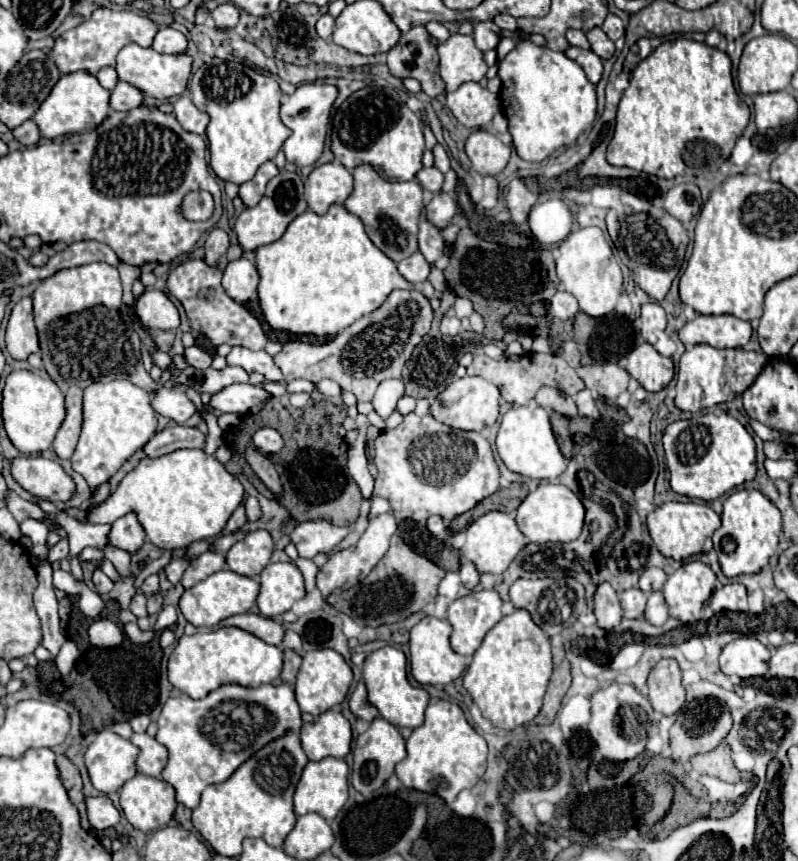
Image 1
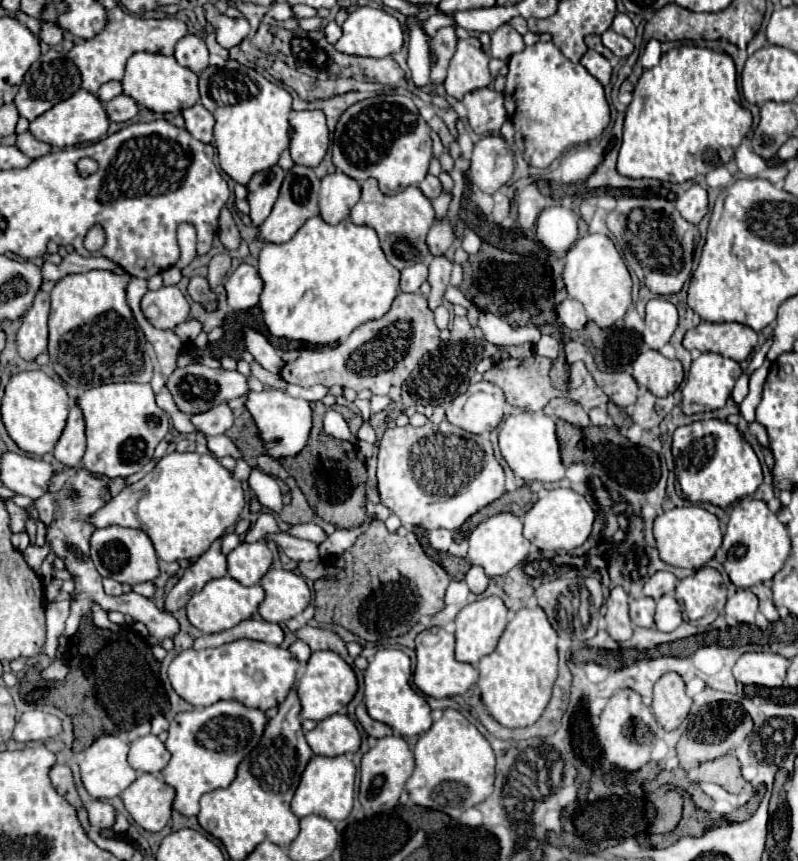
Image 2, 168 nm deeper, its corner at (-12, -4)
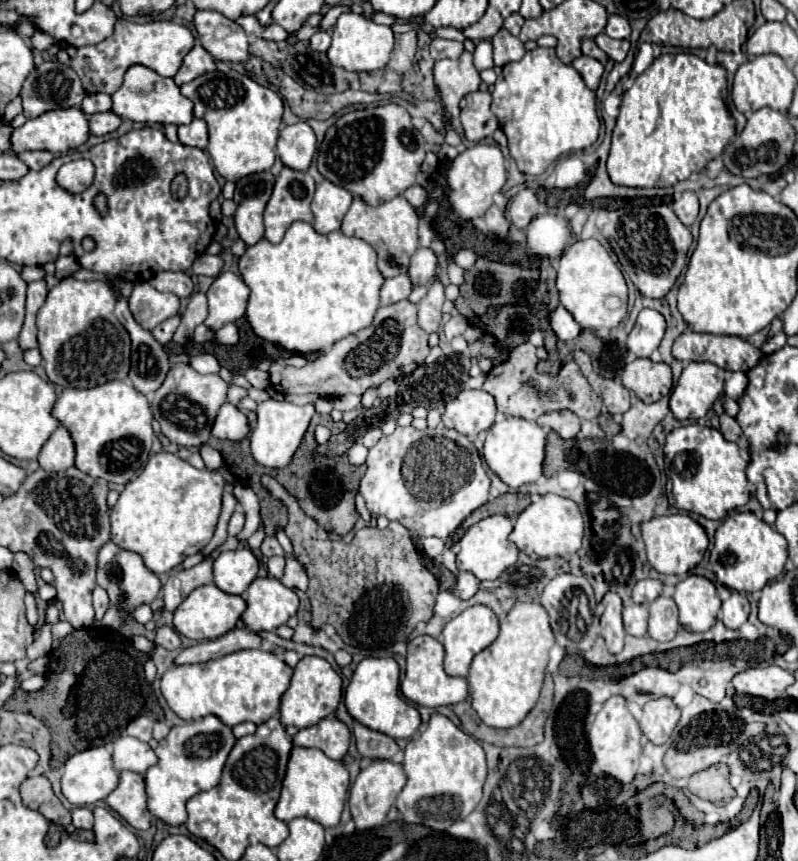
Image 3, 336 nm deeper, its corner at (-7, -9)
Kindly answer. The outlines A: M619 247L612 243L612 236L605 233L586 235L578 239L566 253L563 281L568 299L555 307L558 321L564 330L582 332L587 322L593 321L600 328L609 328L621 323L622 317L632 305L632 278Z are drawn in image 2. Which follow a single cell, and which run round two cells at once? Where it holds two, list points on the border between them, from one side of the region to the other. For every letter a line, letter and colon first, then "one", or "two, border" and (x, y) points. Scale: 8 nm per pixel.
A: two, border (569, 298), (575, 298), (583, 306), (585, 315), (589, 320)

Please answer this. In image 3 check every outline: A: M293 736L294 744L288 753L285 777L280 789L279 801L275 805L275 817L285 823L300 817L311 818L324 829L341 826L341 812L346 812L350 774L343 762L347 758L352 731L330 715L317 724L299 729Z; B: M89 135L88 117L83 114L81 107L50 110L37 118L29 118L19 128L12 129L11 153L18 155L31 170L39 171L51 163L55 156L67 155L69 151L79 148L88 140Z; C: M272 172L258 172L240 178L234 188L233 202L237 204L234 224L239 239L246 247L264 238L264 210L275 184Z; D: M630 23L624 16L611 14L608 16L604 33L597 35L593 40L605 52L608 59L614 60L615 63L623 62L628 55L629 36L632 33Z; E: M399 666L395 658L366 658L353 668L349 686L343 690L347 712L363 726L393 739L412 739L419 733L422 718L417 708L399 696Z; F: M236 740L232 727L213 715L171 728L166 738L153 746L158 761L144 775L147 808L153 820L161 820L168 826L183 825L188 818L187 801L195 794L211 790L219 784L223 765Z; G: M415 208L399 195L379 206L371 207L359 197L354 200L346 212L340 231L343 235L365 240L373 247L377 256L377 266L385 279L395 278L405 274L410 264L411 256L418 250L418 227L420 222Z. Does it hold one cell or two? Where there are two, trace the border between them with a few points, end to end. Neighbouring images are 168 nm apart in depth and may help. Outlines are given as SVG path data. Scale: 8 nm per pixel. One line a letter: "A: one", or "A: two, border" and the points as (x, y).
A: two, border (293, 745), (317, 747), (328, 757), (342, 761)
B: two, border (18, 155), (26, 150), (47, 150), (55, 155)
C: one
D: two, border (603, 33), (611, 37), (628, 39)
E: one
F: one
G: one

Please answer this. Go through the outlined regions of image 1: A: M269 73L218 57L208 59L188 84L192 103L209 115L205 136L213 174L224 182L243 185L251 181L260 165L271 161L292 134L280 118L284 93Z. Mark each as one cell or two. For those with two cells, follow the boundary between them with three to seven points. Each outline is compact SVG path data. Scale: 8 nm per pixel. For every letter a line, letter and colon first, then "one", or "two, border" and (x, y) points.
A: one

